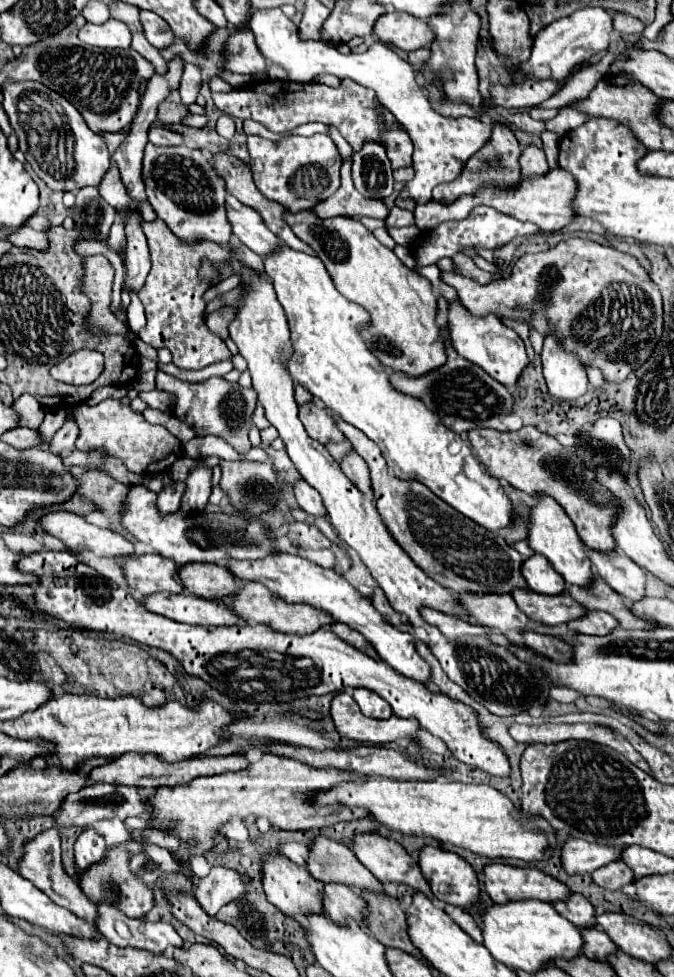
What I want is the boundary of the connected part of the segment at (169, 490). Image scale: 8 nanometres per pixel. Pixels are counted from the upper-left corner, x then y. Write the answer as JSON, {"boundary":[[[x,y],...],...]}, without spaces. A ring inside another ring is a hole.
{"boundary":[[[175,483],[171,487],[165,487],[161,493],[157,493],[157,509],[161,515],[169,515],[179,511],[179,501],[183,495],[183,483]]]}

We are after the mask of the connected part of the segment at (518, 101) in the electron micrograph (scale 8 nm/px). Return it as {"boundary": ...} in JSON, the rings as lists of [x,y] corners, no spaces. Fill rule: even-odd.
{"boundary":[[[551,81],[515,83],[511,87],[493,85],[491,97],[497,105],[503,105],[503,107],[531,107],[531,105],[541,105],[559,89],[561,89],[561,83],[551,83]]]}

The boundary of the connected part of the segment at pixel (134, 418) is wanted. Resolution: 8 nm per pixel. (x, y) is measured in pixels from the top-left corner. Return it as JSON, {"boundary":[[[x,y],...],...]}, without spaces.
{"boundary":[[[113,397],[97,405],[81,403],[71,413],[67,413],[67,419],[73,419],[79,425],[79,451],[89,453],[101,449],[105,457],[121,459],[125,467],[135,475],[153,475],[159,471],[169,471],[169,467],[183,455],[181,441],[175,435],[171,435],[161,425],[147,423],[141,413],[131,411],[129,405],[121,405]]]}

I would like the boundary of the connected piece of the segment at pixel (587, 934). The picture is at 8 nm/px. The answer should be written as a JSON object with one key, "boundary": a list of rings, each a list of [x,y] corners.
{"boundary":[[[585,929],[583,931],[583,955],[595,961],[607,961],[609,955],[615,955],[619,949],[617,945],[609,939],[609,935],[605,935],[599,929]]]}

